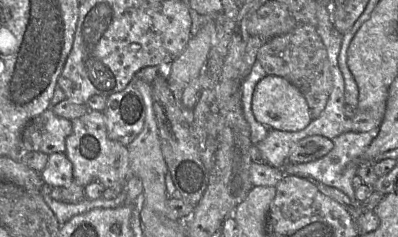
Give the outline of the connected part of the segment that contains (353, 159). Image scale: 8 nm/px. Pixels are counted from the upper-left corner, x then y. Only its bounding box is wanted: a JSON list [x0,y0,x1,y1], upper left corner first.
[282,127,379,200]

